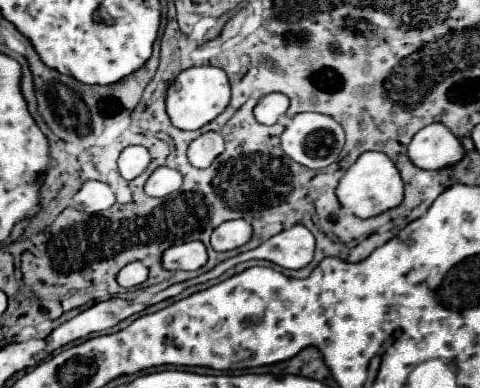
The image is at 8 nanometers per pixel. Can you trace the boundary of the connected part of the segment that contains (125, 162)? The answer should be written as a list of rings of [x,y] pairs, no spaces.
[[[128,146],[122,150],[118,158],[118,170],[126,180],[134,180],[140,176],[150,164],[150,154],[144,146]]]

